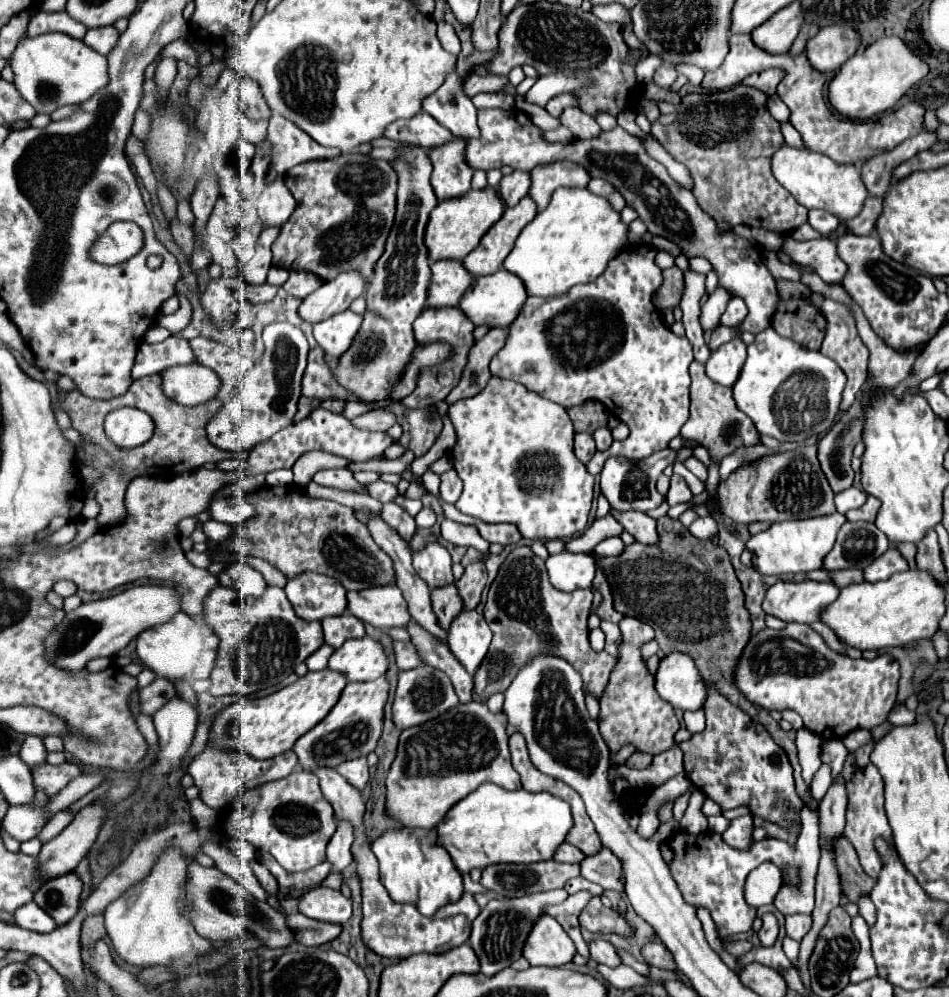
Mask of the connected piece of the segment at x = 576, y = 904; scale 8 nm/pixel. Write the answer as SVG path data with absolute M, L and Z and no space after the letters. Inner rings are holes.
M579 891L571 897L567 897L567 901L563 905L555 905L555 907L549 907L547 909L547 915L555 917L559 921L559 925L567 931L567 935L575 941L577 945L577 951L579 955L583 957L589 957L587 953L587 945L581 937L581 927L579 927L579 915L583 911L583 905L587 905L591 901L591 893L589 891Z

